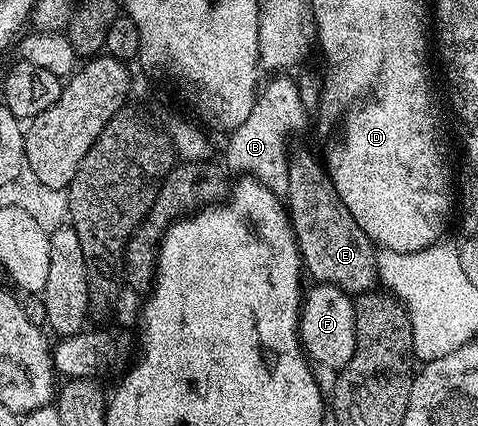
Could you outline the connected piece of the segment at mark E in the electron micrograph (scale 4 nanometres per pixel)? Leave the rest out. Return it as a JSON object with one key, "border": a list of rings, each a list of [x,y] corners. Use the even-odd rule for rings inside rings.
{"border":[[[292,150],[288,161],[288,191],[285,206],[295,231],[303,269],[315,283],[340,287],[346,295],[363,295],[379,283],[377,248],[371,238],[353,221],[353,213],[345,209],[345,201],[337,197],[337,189],[322,162],[307,151]]]}

